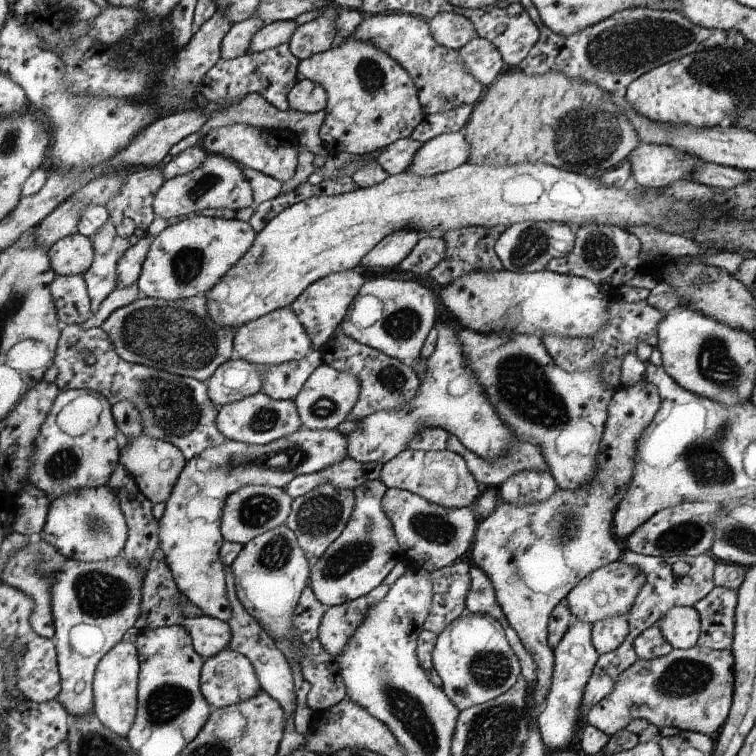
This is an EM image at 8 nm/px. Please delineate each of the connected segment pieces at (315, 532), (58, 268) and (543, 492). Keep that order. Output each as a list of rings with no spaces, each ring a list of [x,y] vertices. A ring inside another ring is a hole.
[[[325,483],[307,492],[303,496],[294,499],[291,516],[286,525],[298,535],[299,544],[306,551],[312,567],[323,558],[327,548],[333,545],[335,540],[343,534],[351,515],[355,510],[355,491],[351,489],[335,488],[331,483]]]
[[[79,232],[62,238],[48,249],[51,266],[58,275],[84,275],[94,265],[94,242]]]
[[[520,469],[499,487],[499,491],[502,501],[527,506],[549,500],[557,488],[557,480],[550,470],[541,472]]]

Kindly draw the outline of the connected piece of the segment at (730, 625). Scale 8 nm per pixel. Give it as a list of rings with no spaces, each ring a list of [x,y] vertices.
[[[713,587],[705,596],[698,599],[693,608],[699,614],[700,633],[697,644],[701,648],[730,650],[734,638],[734,610],[738,594],[733,589]]]

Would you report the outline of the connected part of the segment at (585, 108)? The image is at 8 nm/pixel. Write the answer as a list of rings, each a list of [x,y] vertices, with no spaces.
[[[505,68],[475,106],[464,133],[473,146],[469,164],[540,162],[594,179],[627,160],[639,144],[637,128],[611,100],[610,91],[571,80],[556,68],[542,75]]]

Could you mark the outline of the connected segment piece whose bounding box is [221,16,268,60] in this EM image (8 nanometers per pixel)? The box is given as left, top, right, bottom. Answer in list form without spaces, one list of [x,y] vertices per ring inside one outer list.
[[[257,16],[235,23],[235,26],[223,39],[223,54],[221,56],[229,58],[227,60],[232,60],[249,53],[253,36],[267,24],[265,20],[261,20]]]

